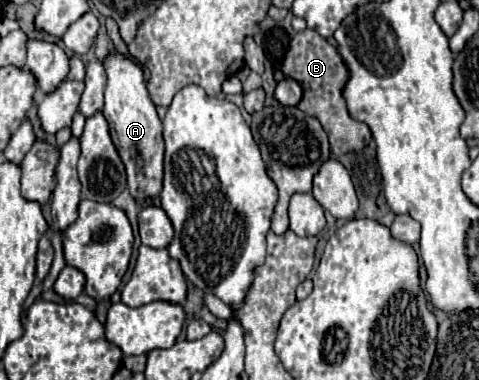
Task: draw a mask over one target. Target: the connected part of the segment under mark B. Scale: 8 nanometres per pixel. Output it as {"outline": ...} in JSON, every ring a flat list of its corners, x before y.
{"outline":[[314,30,296,32,296,36,290,42,290,50,282,62,282,74,294,78,302,86,304,94,302,102,298,102,298,108,302,108,302,112,306,112,308,116,320,120,324,132,330,138,330,148,334,156,362,150,372,140,370,128,362,122,352,120,348,114,346,100,342,96,342,88,346,86,346,80,350,76,348,68,342,56,338,56,338,50,330,46,322,36,318,36,318,32]]}

